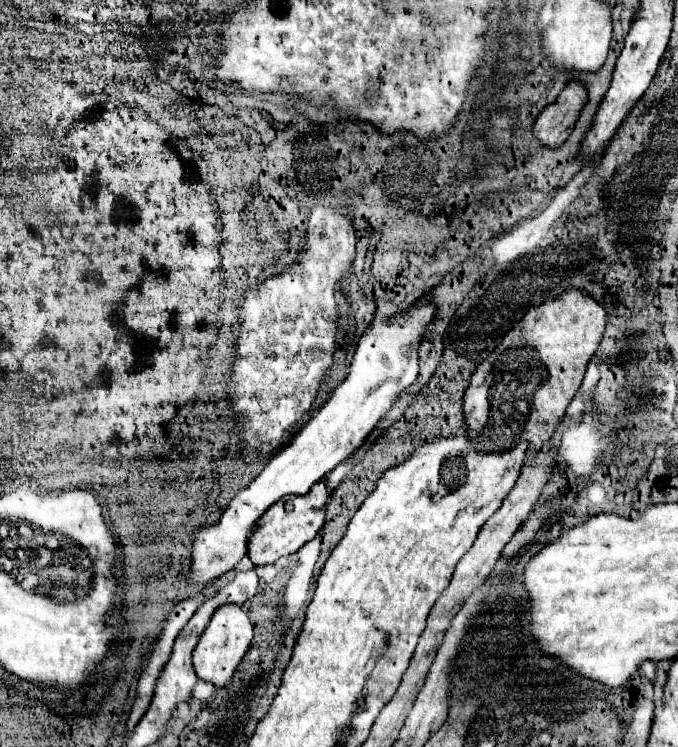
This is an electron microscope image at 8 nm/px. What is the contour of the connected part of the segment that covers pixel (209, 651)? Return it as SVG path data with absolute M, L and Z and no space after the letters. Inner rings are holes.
M236 604L220 606L212 614L206 630L202 632L202 636L194 648L192 664L194 664L198 678L212 682L216 688L224 688L232 680L242 656L250 648L250 642L252 642L252 624L250 624L246 612Z

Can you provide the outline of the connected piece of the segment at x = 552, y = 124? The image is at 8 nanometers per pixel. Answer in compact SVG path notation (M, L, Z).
M570 82L558 100L546 106L532 126L534 138L546 148L558 148L570 136L574 122L586 104L586 90L578 82Z

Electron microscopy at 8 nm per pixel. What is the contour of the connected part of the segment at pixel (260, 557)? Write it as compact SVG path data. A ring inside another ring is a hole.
M328 478L320 480L312 492L306 496L284 496L278 504L274 504L258 522L258 530L252 534L248 540L248 556L254 562L254 566L264 566L272 564L282 556L288 556L296 552L300 546L304 546L308 540L312 540L318 530L326 522L326 504L330 502L330 492L328 492Z

